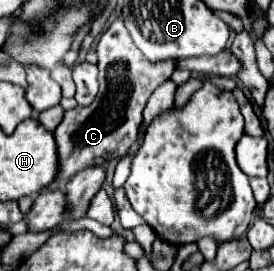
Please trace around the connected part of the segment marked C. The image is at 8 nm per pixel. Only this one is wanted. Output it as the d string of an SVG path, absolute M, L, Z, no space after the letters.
M114 20L110 28L102 34L98 42L98 70L100 70L100 92L90 106L76 106L64 112L62 122L54 130L58 144L58 164L60 172L54 184L44 190L62 190L66 180L80 172L82 168L102 166L112 158L122 158L138 136L142 124L142 110L152 96L152 92L166 80L170 80L176 62L162 60L162 64L150 64L142 52L134 46L122 20Z

